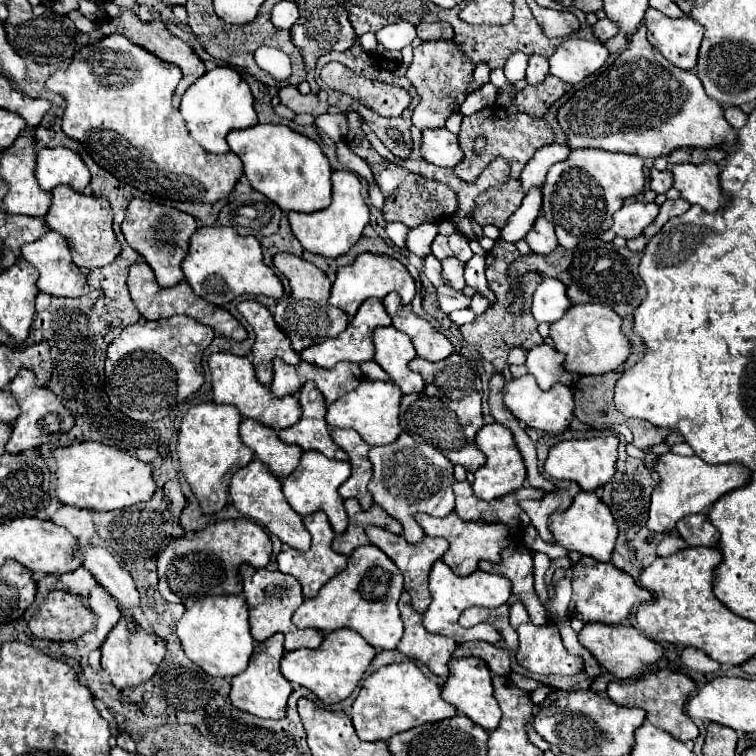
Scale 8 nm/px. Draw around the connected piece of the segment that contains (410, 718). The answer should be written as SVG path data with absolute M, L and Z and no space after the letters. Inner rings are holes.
M413 662L389 664L375 670L359 690L353 708L351 720L361 740L389 740L391 736L405 732L409 728L439 722L445 718L453 718L457 708L447 704L441 698L441 690L435 682L431 682Z

